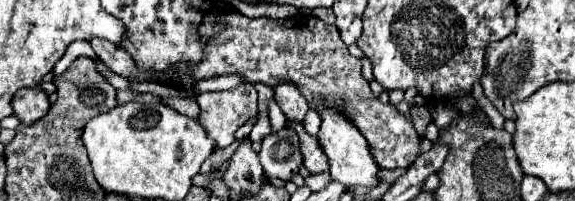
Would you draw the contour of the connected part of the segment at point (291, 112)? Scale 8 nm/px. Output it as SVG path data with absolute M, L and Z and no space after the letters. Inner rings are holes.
M283 82L283 84L275 86L273 92L275 92L275 102L281 106L283 114L289 120L303 122L303 118L305 118L305 114L309 110L309 104L303 98L303 94L299 92L299 88L293 88L291 82Z

